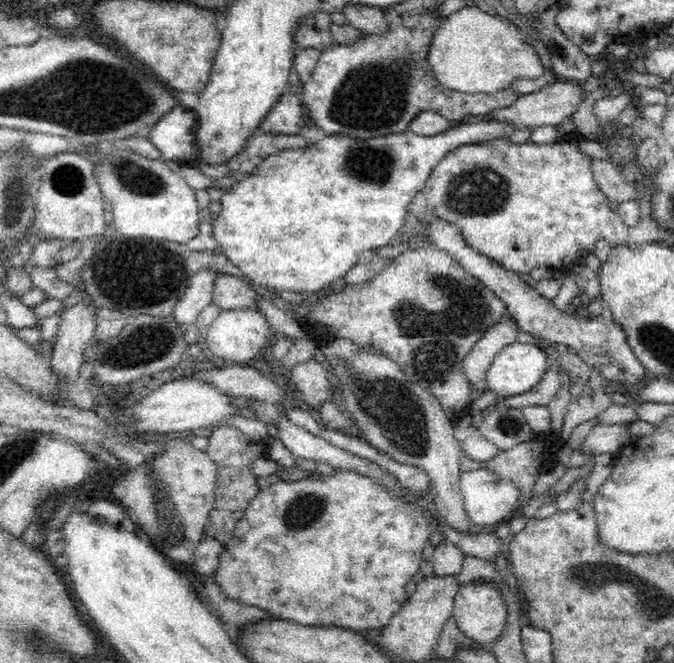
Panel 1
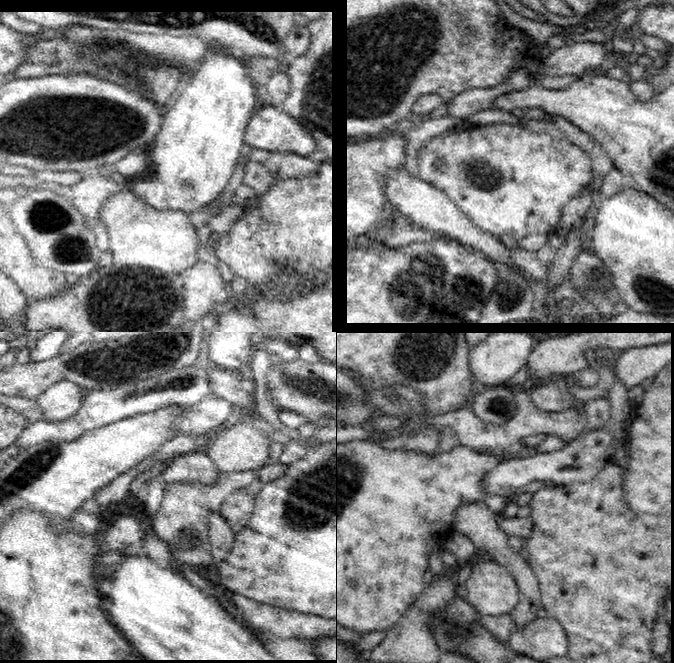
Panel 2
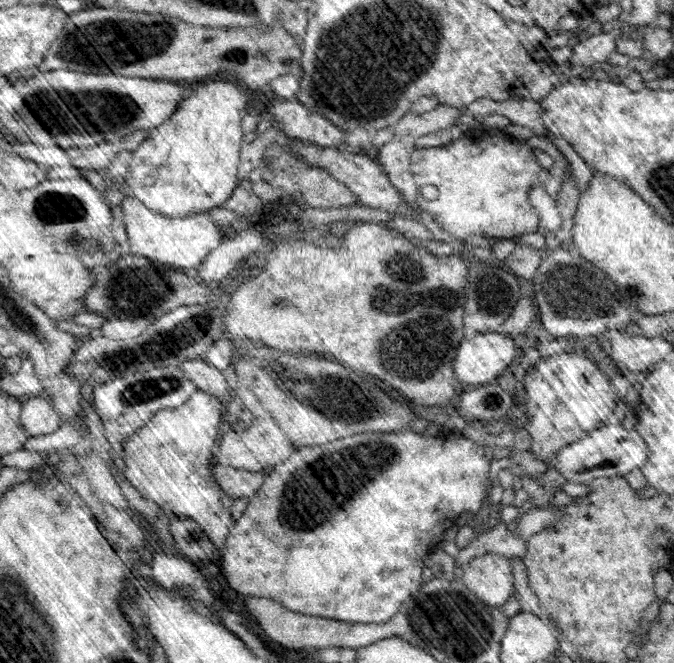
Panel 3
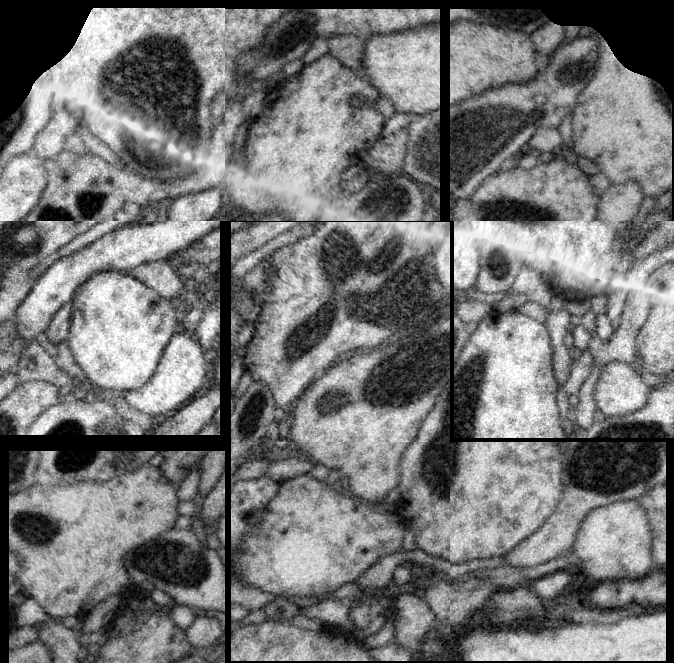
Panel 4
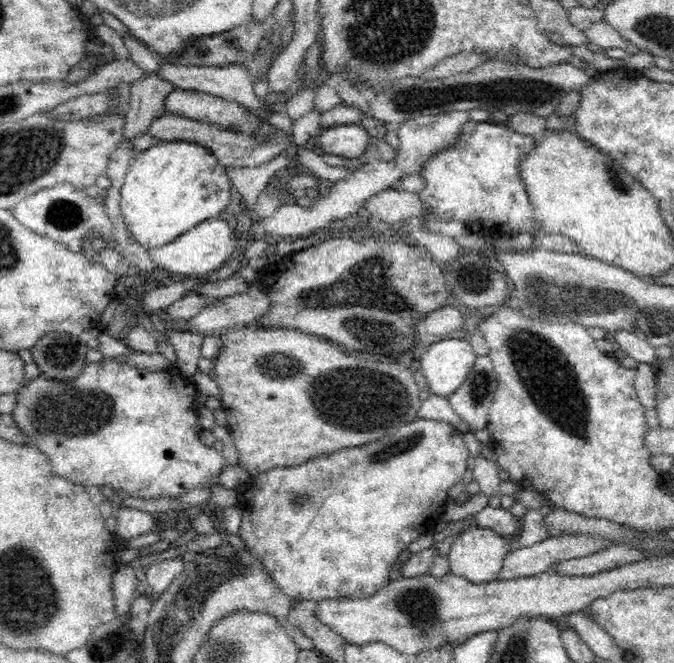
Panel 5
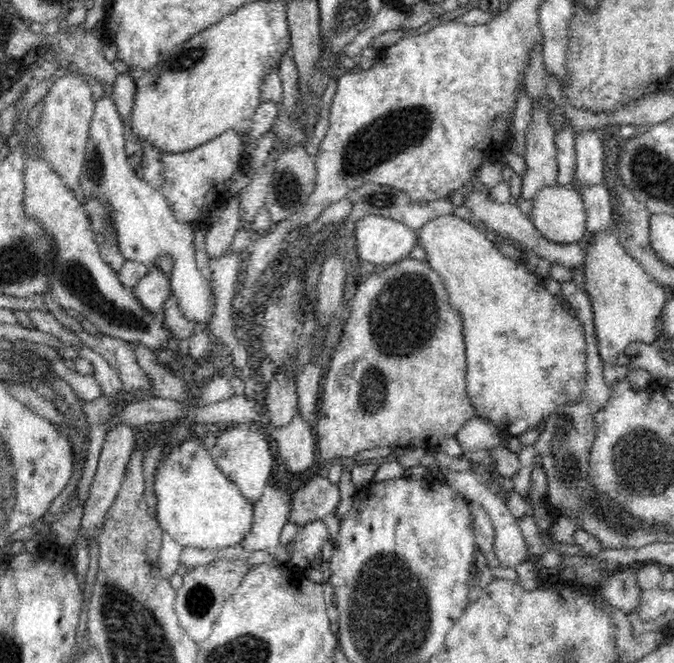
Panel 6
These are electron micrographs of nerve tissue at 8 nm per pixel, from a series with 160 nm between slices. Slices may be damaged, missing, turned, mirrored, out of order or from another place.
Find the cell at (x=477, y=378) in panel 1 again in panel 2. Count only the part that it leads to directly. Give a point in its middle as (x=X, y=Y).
(x=512, y=302)

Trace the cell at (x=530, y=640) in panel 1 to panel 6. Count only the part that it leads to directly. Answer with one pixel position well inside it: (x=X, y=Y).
(x=672, y=237)

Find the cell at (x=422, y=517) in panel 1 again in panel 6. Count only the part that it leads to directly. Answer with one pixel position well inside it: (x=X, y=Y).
(x=527, y=354)

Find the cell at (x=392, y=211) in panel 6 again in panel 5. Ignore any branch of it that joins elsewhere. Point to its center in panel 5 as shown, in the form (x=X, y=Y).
(x=472, y=401)

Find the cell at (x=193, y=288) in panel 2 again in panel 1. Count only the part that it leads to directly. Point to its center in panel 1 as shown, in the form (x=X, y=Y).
(x=187, y=312)

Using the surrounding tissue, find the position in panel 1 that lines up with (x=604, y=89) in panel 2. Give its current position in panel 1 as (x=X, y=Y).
(x=614, y=120)

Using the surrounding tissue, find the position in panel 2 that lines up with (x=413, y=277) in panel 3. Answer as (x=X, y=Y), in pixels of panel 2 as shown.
(x=422, y=268)

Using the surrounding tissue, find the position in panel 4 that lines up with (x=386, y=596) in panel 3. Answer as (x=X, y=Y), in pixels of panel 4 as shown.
(x=558, y=481)

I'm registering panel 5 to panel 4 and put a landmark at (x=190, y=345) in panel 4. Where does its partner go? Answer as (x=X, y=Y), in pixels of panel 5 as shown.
(x=220, y=238)

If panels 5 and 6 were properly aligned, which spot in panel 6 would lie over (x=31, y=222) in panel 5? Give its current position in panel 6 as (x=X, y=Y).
(x=205, y=628)

